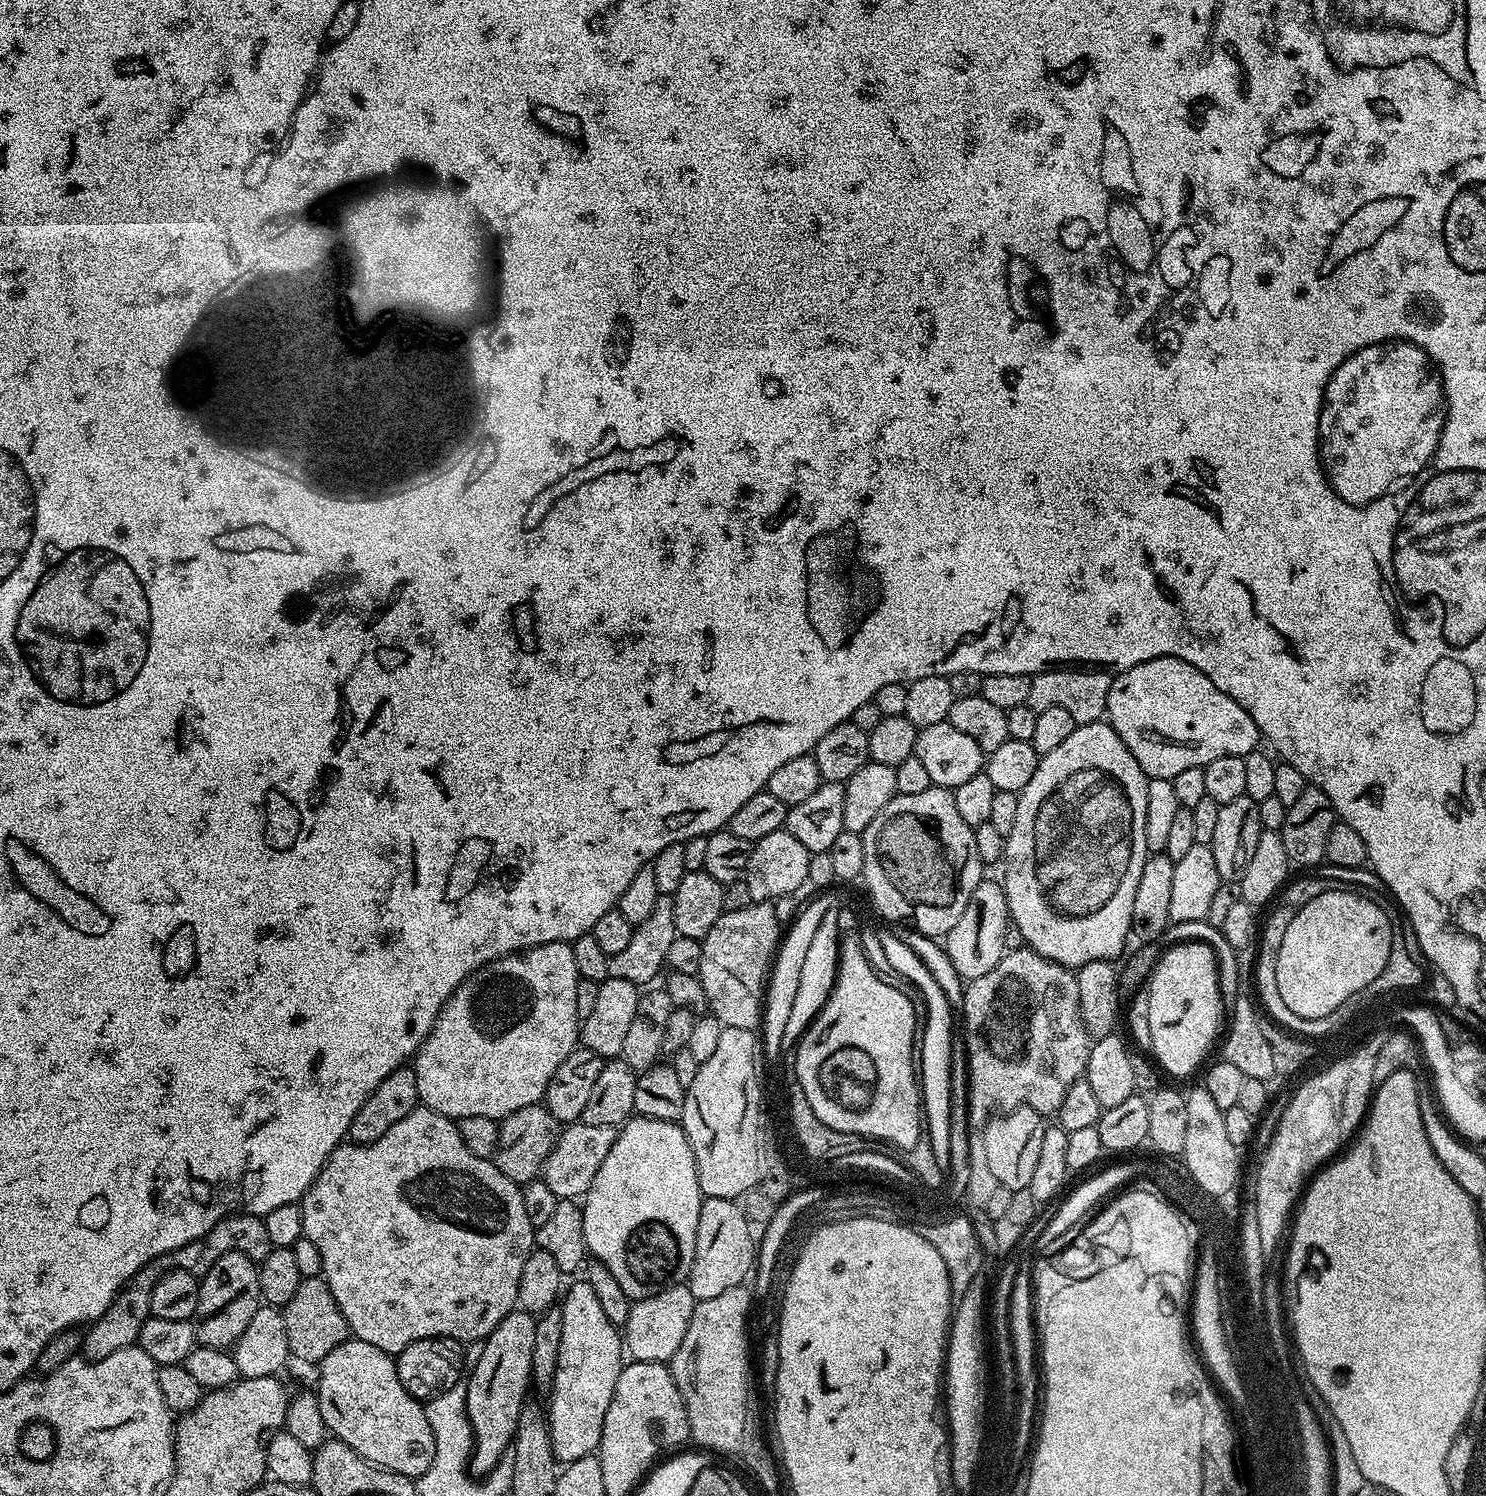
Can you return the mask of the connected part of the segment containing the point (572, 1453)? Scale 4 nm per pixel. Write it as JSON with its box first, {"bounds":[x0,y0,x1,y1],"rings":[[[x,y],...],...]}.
{"bounds":[546,1278,622,1464],"rings":[[[580,1278],[577,1284],[567,1285],[559,1305],[562,1314],[562,1342],[558,1345],[558,1370],[554,1370],[552,1391],[546,1396],[546,1415],[548,1430],[552,1434],[552,1450],[557,1461],[569,1464],[583,1456],[591,1456],[600,1447],[602,1422],[606,1418],[606,1409],[610,1398],[614,1398],[614,1382],[622,1367],[622,1336],[617,1325],[606,1318],[602,1305],[594,1295],[594,1286],[587,1279]]]}

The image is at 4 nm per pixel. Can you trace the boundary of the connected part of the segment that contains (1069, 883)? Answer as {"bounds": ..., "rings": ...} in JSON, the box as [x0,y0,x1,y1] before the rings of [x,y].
{"bounds":[1002,722,1149,968],"rings":[[[1107,722],[1099,724],[1081,724],[1054,750],[1043,753],[1034,770],[1034,778],[1026,782],[1026,786],[1018,793],[1018,815],[1014,821],[1014,830],[1004,841],[1004,877],[1002,883],[1006,902],[1008,903],[1008,915],[1011,923],[1016,924],[1021,931],[1025,945],[1037,952],[1042,958],[1053,960],[1063,968],[1081,968],[1086,962],[1095,960],[1117,959],[1116,955],[1124,948],[1124,943],[1130,940],[1132,930],[1132,915],[1134,914],[1134,893],[1138,890],[1138,878],[1142,878],[1142,866],[1148,861],[1149,851],[1146,846],[1146,790],[1149,777],[1145,776],[1142,766],[1126,750],[1126,742],[1118,738],[1118,734]]]}

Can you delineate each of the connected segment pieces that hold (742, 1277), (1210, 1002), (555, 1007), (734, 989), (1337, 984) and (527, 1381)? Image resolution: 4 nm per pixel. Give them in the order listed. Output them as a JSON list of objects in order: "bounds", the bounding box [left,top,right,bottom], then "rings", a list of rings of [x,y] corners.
[{"bounds":[686,1198,754,1300],"rings":[[[704,1198],[698,1214],[698,1238],[694,1242],[694,1262],[686,1281],[696,1300],[718,1298],[725,1290],[744,1284],[754,1272],[754,1236],[736,1200]]]},{"bounds":[1146,942,1226,1076],"rings":[[[1176,942],[1171,947],[1165,956],[1163,953],[1157,959],[1146,985],[1150,1002],[1150,1037],[1153,1043],[1150,1052],[1163,1071],[1165,1068],[1172,1076],[1188,1076],[1200,1063],[1205,1063],[1204,1055],[1216,1040],[1220,1015],[1223,1012],[1225,1015],[1226,1005],[1220,998],[1220,971],[1216,968],[1216,956],[1212,953],[1211,946],[1199,942]]]},{"bounds":[414,942,581,1122],"rings":[[[550,942],[528,948],[524,952],[512,952],[509,956],[500,956],[496,960],[491,960],[483,968],[473,972],[446,1001],[440,1017],[436,1019],[436,1025],[432,1028],[432,1033],[424,1040],[420,1051],[414,1057],[420,1104],[457,1122],[462,1118],[490,1118],[499,1122],[504,1117],[514,1114],[514,1110],[522,1110],[522,1106],[541,1103],[550,1078],[554,1078],[554,1070],[558,1070],[558,1066],[562,1066],[562,1062],[566,1062],[568,1055],[578,1047],[581,1021],[576,1014],[578,1010],[576,1000],[580,980],[578,966],[574,966],[574,950],[568,942]]]},{"bounds":[698,902,782,1030],"rings":[[[754,902],[743,910],[725,911],[718,918],[718,922],[714,922],[710,934],[706,934],[701,946],[701,966],[698,975],[704,991],[707,1011],[724,1027],[738,1030],[756,1030],[761,1027],[769,969],[781,939],[782,925],[775,917],[775,906],[772,902]]]},{"bounds":[1278,890,1389,1012],"rings":[[[1325,890],[1319,892],[1314,898],[1310,898],[1310,902],[1306,902],[1298,910],[1298,914],[1294,914],[1294,919],[1290,921],[1290,927],[1286,929],[1284,936],[1284,952],[1278,953],[1278,982],[1282,986],[1285,999],[1292,1003],[1292,1008],[1302,1010],[1303,1012],[1322,1012],[1330,1010],[1336,1002],[1341,1001],[1342,996],[1349,993],[1350,990],[1356,992],[1359,984],[1366,983],[1366,978],[1374,975],[1374,970],[1378,970],[1382,963],[1382,954],[1388,953],[1387,942],[1387,923],[1386,918],[1389,913],[1379,908],[1372,900],[1367,900],[1364,896],[1359,896],[1356,892],[1331,892]]]},{"bounds":[466,1310,536,1477],"rings":[[[523,1310],[506,1314],[506,1318],[502,1318],[502,1322],[498,1322],[498,1326],[494,1326],[494,1330],[484,1337],[479,1345],[480,1357],[467,1373],[466,1414],[470,1418],[473,1439],[468,1471],[473,1477],[489,1476],[511,1449],[518,1416],[530,1396],[536,1321],[533,1313]]]}]

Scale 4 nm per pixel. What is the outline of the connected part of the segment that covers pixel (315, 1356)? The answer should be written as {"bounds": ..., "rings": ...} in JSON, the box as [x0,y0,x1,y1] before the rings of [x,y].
{"bounds":[282,1276,349,1365],"rings":[[[320,1276],[301,1279],[298,1294],[294,1294],[294,1298],[290,1298],[290,1302],[283,1305],[282,1311],[286,1326],[286,1342],[293,1361],[301,1360],[304,1364],[319,1365],[320,1361],[326,1358],[326,1354],[334,1350],[334,1346],[342,1346],[342,1342],[349,1339],[346,1318],[342,1318],[342,1310],[338,1310],[338,1302],[334,1302],[334,1294],[330,1294],[330,1286]]]}

